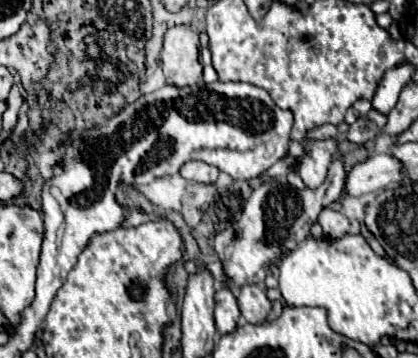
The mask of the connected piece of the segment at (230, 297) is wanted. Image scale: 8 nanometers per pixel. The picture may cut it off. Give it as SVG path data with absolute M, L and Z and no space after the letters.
M221 286L215 292L215 324L217 324L217 330L221 334L233 332L237 322L239 322L239 316L241 316L241 312L237 308L235 294L231 292L231 288Z

